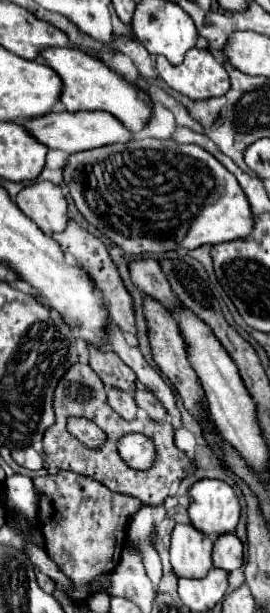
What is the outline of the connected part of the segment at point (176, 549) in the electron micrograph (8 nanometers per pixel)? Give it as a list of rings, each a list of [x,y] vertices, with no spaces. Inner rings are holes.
[[[175,525],[171,533],[171,565],[177,577],[201,579],[211,565],[211,537],[195,531],[191,525]]]

